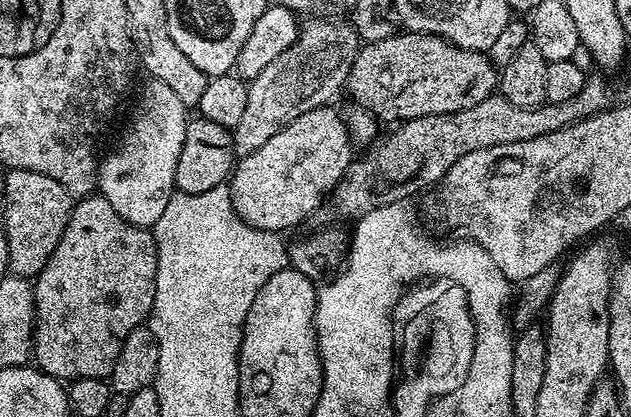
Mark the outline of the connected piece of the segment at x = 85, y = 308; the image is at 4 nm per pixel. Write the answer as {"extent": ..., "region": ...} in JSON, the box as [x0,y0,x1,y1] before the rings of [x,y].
{"extent":[31,193,157,381],"region":[[[99,193],[75,200],[70,221],[58,241],[58,249],[50,253],[50,261],[46,261],[34,279],[36,326],[32,332],[31,358],[35,366],[61,381],[107,380],[114,369],[114,361],[118,361],[122,341],[126,341],[130,332],[152,314],[157,273],[156,236],[151,230],[118,217],[114,205]]]}

